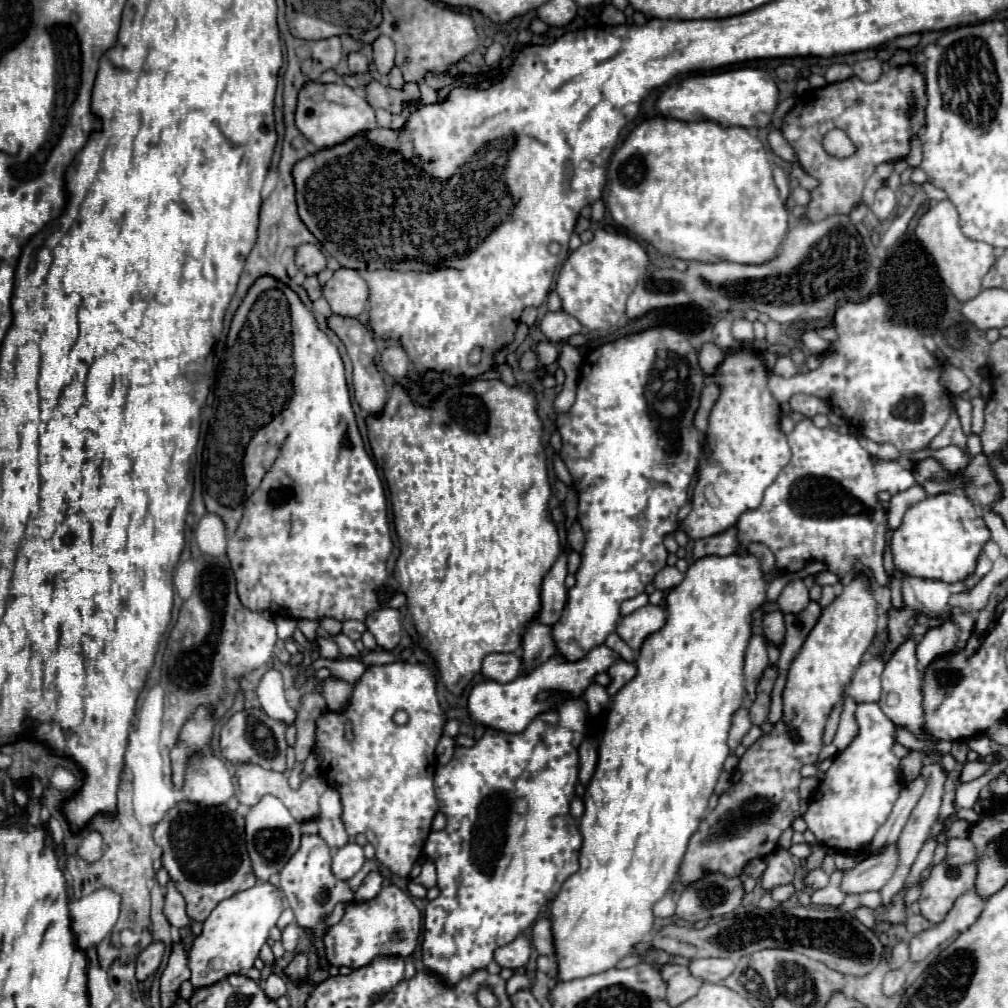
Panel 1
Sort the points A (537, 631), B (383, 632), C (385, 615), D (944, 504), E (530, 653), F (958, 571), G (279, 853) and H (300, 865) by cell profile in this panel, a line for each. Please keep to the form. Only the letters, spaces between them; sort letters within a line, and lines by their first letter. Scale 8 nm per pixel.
A E
B C
D F
G
H

